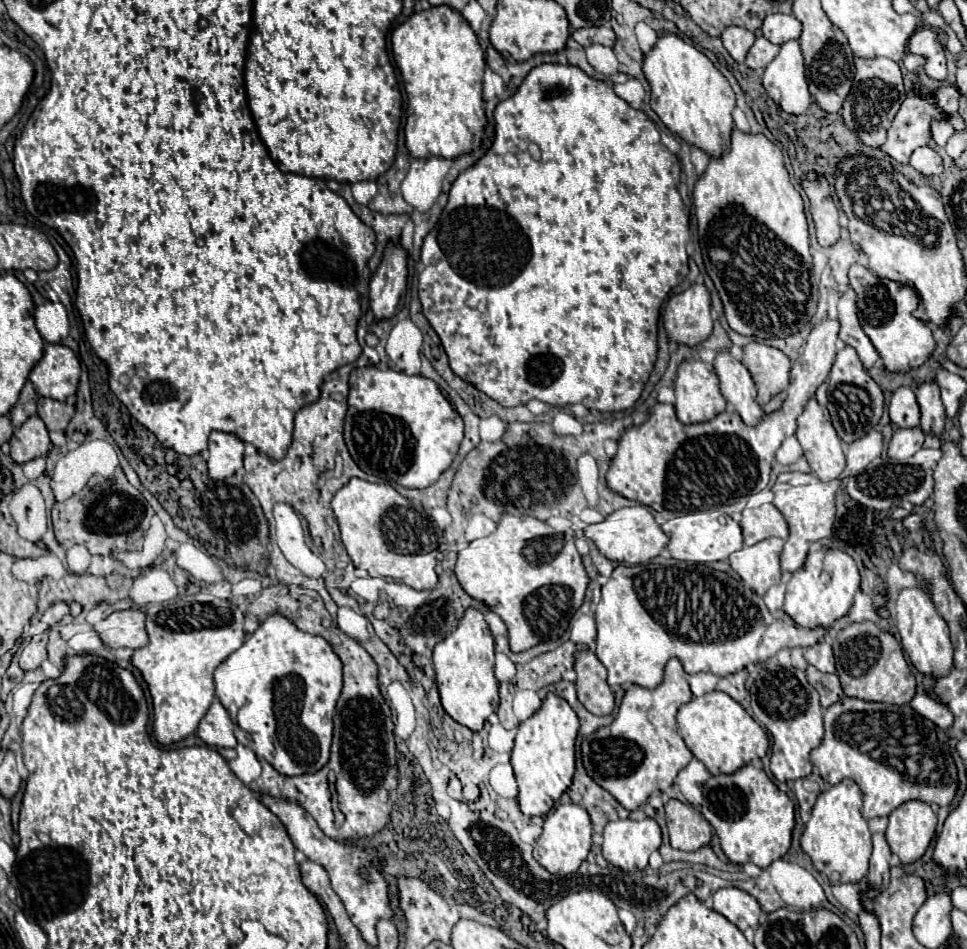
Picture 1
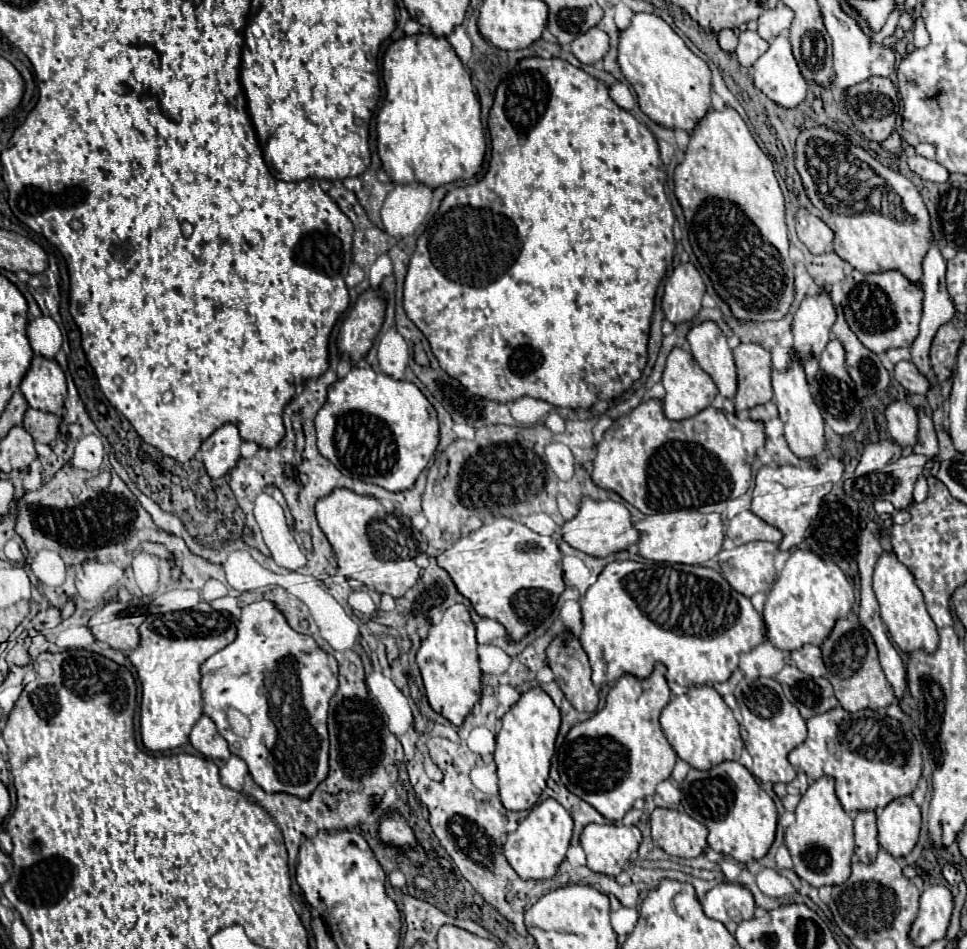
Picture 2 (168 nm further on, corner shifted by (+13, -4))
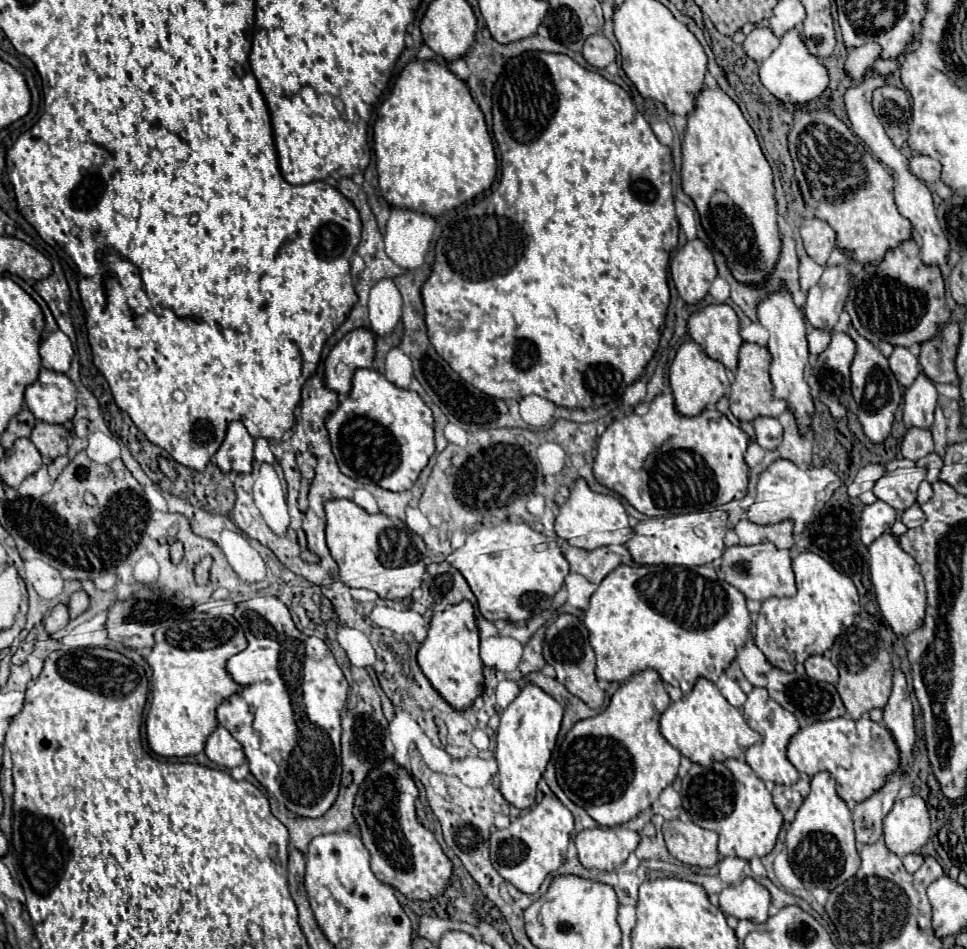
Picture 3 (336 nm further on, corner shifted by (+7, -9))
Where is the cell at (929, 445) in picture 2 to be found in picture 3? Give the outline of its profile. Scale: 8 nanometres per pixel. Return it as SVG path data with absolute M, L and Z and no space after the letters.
M930 452L928 456L924 456L924 458L920 458L918 462L916 462L918 466L924 466L926 470L940 470L942 468L942 458L936 454L936 452Z

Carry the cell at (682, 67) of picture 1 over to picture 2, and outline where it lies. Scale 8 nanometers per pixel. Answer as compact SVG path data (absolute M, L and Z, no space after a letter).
M654 13L632 15L630 25L620 31L618 65L634 87L640 109L656 123L690 131L706 115L706 107L710 107L710 69L662 17Z

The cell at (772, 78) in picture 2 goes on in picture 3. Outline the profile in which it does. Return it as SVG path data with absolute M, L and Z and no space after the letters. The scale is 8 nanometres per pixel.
M788 30L782 36L780 46L772 52L772 56L762 62L760 82L784 104L806 104L806 102L818 98L826 90L828 72L826 72L824 64L806 50L798 30Z

